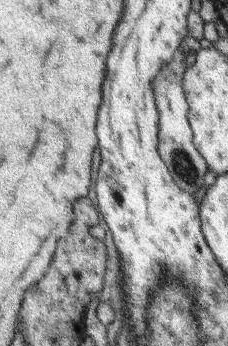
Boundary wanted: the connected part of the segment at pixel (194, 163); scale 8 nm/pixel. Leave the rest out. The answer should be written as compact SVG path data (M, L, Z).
M178 49L173 59L161 68L152 83L154 102L158 111L156 150L173 183L179 190L189 195L194 195L203 185L203 177L207 172L203 158L192 144L192 133L186 120L188 107L180 84L182 73L193 65L194 56L193 52Z

